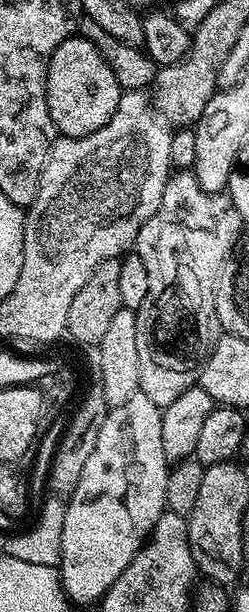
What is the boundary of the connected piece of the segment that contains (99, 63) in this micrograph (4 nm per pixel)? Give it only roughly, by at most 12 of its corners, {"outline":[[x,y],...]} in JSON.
{"outline":[[83,35],[53,50],[47,101],[59,136],[113,118],[121,89]]}

